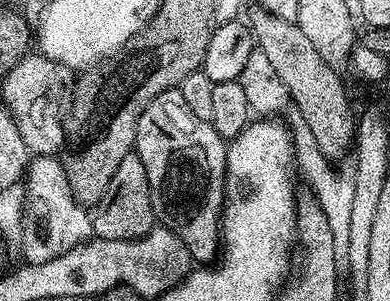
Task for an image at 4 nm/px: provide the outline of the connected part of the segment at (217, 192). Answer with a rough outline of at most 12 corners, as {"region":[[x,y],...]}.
{"region":[[181,90],[143,109],[154,216],[219,255],[227,140]]}

